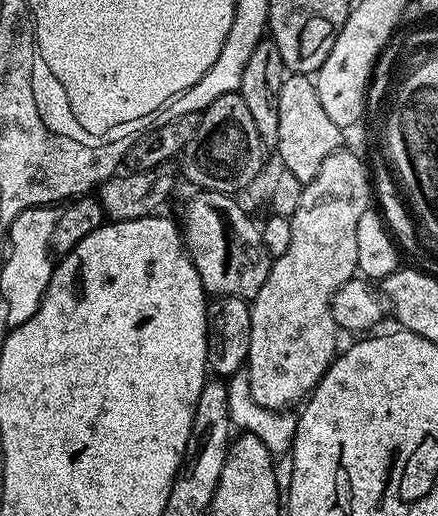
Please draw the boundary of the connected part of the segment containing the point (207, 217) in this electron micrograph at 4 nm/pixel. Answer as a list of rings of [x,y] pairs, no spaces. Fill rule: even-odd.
[[[201,189],[193,193],[195,195],[182,207],[180,226],[202,288],[210,297],[231,295],[253,300],[254,295],[260,293],[260,285],[264,285],[272,262],[262,240],[261,226],[250,220],[249,213],[234,200],[237,198],[233,194]]]

